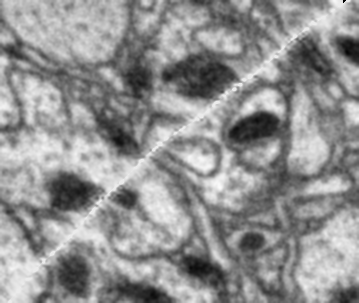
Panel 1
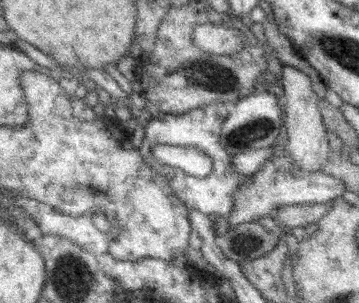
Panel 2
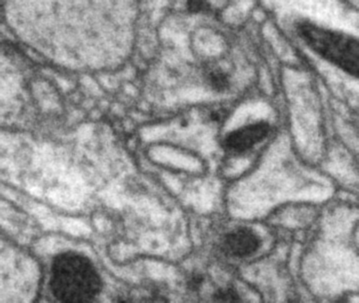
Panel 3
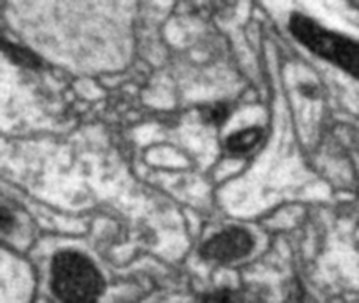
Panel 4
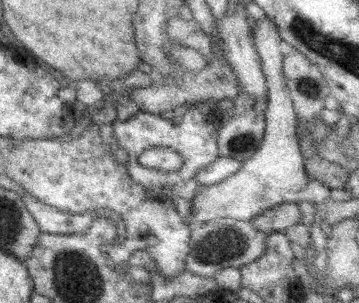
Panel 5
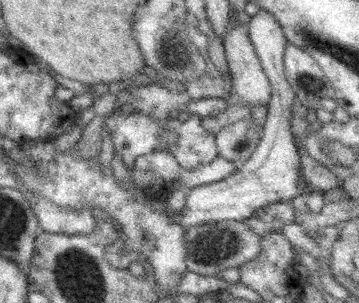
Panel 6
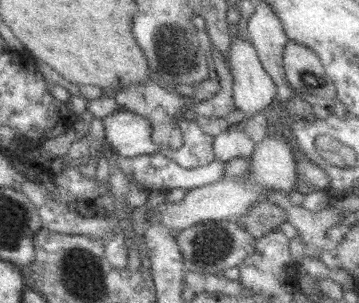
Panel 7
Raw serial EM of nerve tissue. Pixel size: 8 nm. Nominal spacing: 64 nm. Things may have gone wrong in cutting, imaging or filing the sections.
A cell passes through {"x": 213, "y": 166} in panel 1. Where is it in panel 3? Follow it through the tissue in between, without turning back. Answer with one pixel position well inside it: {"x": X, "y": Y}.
{"x": 170, "y": 158}

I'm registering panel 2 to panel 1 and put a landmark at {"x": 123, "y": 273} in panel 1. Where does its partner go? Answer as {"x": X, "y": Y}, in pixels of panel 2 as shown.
{"x": 120, "y": 276}

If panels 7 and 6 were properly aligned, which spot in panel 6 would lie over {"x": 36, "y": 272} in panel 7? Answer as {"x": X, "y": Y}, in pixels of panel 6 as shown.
{"x": 36, "y": 272}

